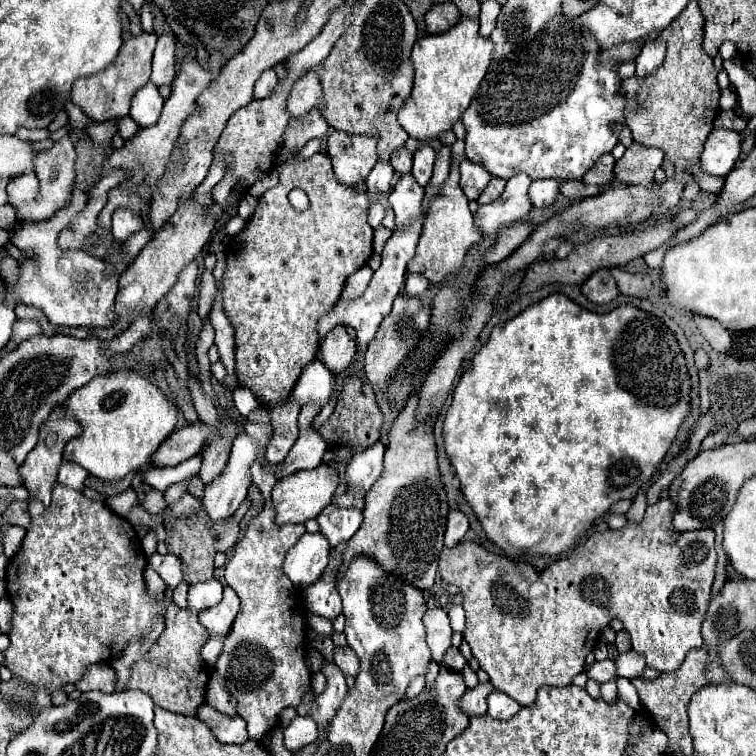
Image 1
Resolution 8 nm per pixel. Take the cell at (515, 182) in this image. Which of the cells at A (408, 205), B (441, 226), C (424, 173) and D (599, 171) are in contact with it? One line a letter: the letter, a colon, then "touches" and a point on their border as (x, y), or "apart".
A: apart
B: touches (476, 224)
C: apart
D: apart

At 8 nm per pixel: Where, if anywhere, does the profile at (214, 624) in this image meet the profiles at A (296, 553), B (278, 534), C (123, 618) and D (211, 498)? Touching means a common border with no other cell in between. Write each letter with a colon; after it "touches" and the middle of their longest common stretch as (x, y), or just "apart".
A: apart
B: touches (239, 606)
C: apart
D: apart

